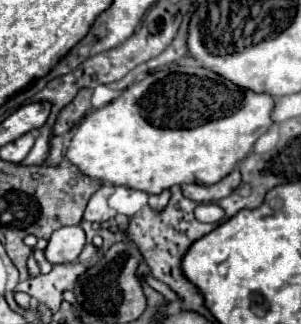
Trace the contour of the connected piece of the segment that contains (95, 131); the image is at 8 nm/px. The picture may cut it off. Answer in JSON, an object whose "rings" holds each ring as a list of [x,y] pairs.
{"rings":[[[178,65],[146,75],[124,89],[116,101],[88,115],[70,139],[66,157],[90,179],[128,185],[146,193],[162,193],[182,183],[214,185],[234,171],[236,163],[250,153],[256,139],[274,125],[270,111],[274,111],[270,95],[246,91],[206,67]]]}

